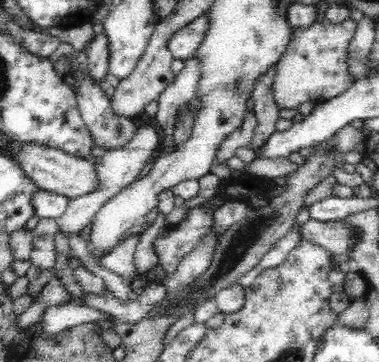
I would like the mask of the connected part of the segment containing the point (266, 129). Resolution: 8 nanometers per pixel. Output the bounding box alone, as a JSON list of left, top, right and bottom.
[251,64,280,147]

